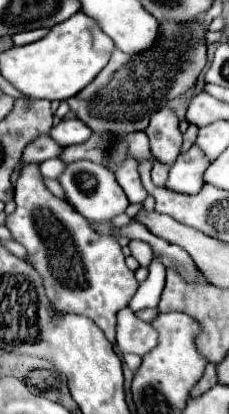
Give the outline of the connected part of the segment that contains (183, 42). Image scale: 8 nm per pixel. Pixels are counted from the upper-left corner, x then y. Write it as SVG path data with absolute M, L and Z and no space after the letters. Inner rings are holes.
M199 18L181 26L181 22L161 22L157 42L141 54L121 54L113 50L109 64L79 94L67 98L69 108L93 132L141 132L149 118L167 106L169 100L185 94L207 64L207 28Z

